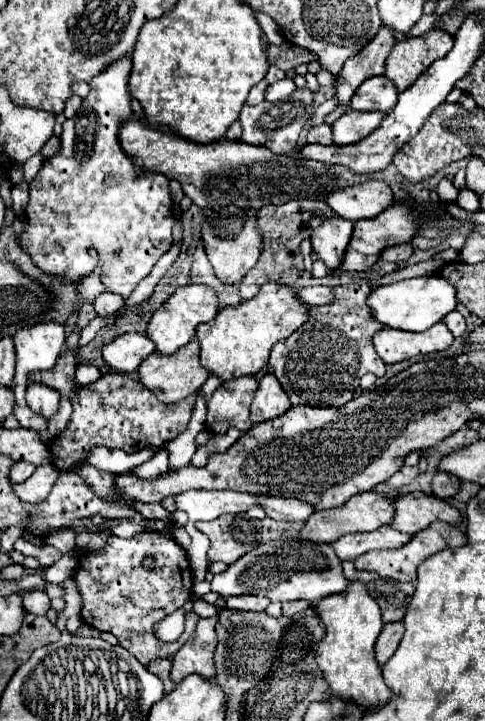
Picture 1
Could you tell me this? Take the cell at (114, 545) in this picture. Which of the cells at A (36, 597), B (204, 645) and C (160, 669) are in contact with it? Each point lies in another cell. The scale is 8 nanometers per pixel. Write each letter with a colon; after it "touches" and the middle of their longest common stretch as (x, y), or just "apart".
A: apart
B: touches (187, 639)
C: touches (156, 658)

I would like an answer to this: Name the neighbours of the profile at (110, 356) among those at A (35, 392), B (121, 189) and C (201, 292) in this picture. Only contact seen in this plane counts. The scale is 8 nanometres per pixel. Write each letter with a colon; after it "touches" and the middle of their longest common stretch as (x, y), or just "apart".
A: apart
B: apart
C: touches (150, 341)

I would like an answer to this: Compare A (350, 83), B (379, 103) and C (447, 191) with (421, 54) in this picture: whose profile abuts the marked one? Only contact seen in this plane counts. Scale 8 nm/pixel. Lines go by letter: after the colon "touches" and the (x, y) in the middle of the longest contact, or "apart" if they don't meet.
A: touches (387, 57)
B: touches (391, 81)
C: apart

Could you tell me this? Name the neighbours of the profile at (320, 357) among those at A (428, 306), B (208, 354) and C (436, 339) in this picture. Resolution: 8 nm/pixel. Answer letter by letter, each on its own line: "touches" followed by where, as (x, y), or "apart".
A: touches (370, 309)
B: touches (288, 336)
C: touches (375, 349)

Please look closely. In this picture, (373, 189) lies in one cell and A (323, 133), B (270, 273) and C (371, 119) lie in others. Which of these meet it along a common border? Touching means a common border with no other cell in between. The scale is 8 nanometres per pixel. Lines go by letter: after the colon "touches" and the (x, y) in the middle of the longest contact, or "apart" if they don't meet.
A: apart
B: touches (330, 207)
C: apart

